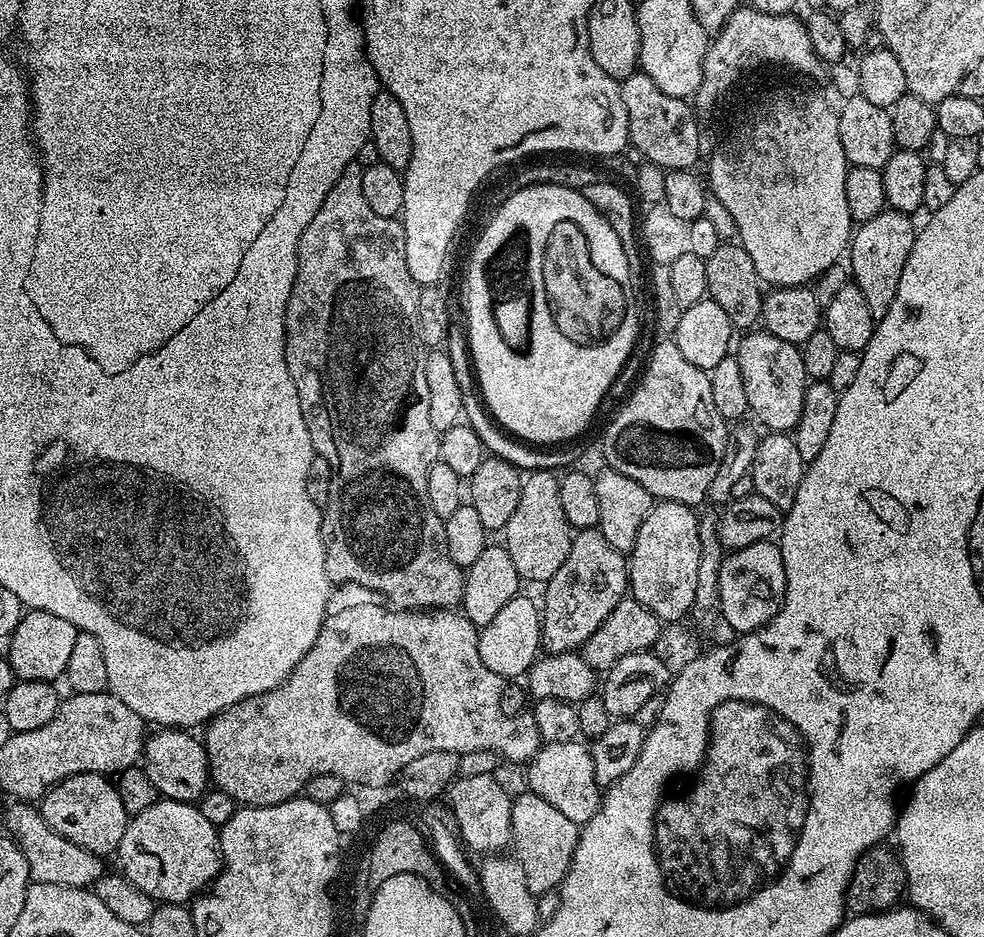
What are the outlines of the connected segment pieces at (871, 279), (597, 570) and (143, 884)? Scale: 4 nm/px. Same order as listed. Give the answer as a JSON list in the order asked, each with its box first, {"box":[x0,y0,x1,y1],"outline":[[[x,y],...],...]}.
[{"box":[846,210,918,318],"outline":[[[885,210],[863,221],[853,231],[846,260],[850,265],[851,279],[858,290],[862,290],[874,318],[884,316],[886,310],[890,310],[890,302],[894,302],[898,278],[902,278],[902,266],[906,266],[906,258],[914,246],[918,231],[917,225],[912,225],[912,220],[913,217],[907,212]]]},{"box":[542,527,629,654],"outline":[[[599,527],[579,529],[572,537],[570,554],[566,554],[566,562],[562,562],[562,567],[558,569],[558,574],[554,574],[554,578],[547,580],[544,590],[544,600],[542,599],[543,651],[551,654],[580,650],[629,591],[628,562],[625,553],[614,550],[614,546],[610,546],[610,542],[602,538]]]},{"box":[118,800,220,905],"outline":[[[157,800],[150,810],[142,810],[142,814],[131,817],[126,826],[126,834],[122,834],[122,842],[118,849],[120,856],[119,871],[138,890],[150,894],[150,898],[161,904],[187,905],[196,899],[211,885],[220,872],[220,838],[217,825],[212,824],[195,803],[186,800]]]}]

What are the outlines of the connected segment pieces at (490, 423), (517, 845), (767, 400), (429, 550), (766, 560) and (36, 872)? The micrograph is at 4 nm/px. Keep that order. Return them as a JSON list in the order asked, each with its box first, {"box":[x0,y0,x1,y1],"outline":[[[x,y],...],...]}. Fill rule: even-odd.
[{"box":[446,322,577,470],"outline":[[[453,322],[449,326],[446,351],[450,362],[454,362],[454,375],[458,377],[458,386],[462,386],[464,391],[464,420],[475,430],[478,438],[482,438],[485,449],[491,455],[501,456],[503,460],[521,470],[568,470],[577,463],[572,452],[572,442],[561,442],[551,446],[529,446],[497,427],[491,415],[486,411],[481,397],[476,393],[478,384],[474,379],[474,365],[470,359],[468,337],[463,323]]]},{"box":[510,790,580,894],"outline":[[[524,790],[513,799],[510,810],[511,851],[522,866],[522,874],[526,874],[526,886],[537,894],[559,889],[560,882],[568,873],[576,842],[580,837],[580,828],[566,814],[554,810],[546,798],[538,798],[538,794]]]},{"box":[735,330,808,432],"outline":[[[752,330],[745,333],[741,342],[736,346],[735,358],[742,372],[742,381],[746,389],[746,400],[748,409],[764,424],[767,431],[787,432],[793,431],[802,414],[802,402],[808,385],[808,377],[805,374],[805,363],[802,362],[800,348],[782,338],[775,338],[769,332],[763,330]]]},{"box":[284,163,465,610],"outline":[[[350,163],[342,170],[342,178],[334,182],[330,194],[322,198],[322,206],[318,206],[318,214],[310,221],[310,226],[302,230],[302,238],[298,242],[298,270],[294,278],[294,286],[290,294],[290,302],[286,306],[286,322],[284,323],[284,345],[286,346],[286,366],[290,370],[290,378],[294,378],[294,386],[298,390],[298,402],[302,402],[302,418],[306,418],[306,430],[310,430],[310,442],[315,455],[326,458],[330,462],[332,477],[330,478],[330,494],[328,503],[323,505],[320,517],[322,542],[326,554],[326,570],[328,579],[336,586],[357,584],[376,592],[391,607],[401,610],[452,610],[464,599],[465,569],[458,567],[454,558],[450,558],[450,550],[446,547],[446,530],[444,520],[430,510],[430,498],[426,494],[426,478],[430,475],[430,466],[440,459],[440,438],[430,423],[430,389],[426,386],[426,349],[424,339],[420,337],[418,326],[418,302],[420,301],[421,285],[410,278],[410,270],[406,266],[406,234],[403,223],[397,217],[382,218],[382,214],[374,214],[374,210],[362,198],[362,174],[364,167],[358,163]]]},{"box":[718,540,786,634],"outline":[[[772,540],[754,542],[754,546],[742,546],[729,551],[718,574],[719,615],[730,622],[736,634],[755,632],[764,628],[778,614],[786,594],[786,570],[782,562],[779,543]]]},{"box":[4,802,105,889],"outline":[[[12,802],[8,808],[8,813],[4,816],[4,824],[8,827],[5,828],[7,835],[11,836],[22,850],[28,863],[28,875],[35,883],[91,889],[98,877],[105,875],[105,861],[90,850],[82,850],[82,846],[74,846],[74,842],[70,842],[70,838],[62,838],[62,834],[58,834],[41,818],[39,807],[28,802]]]}]

